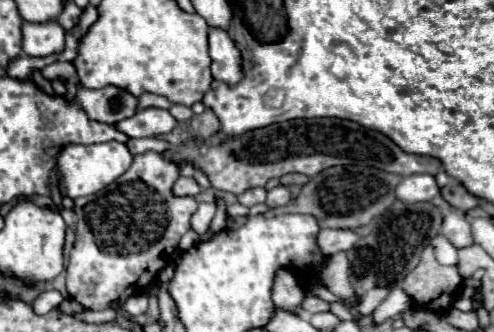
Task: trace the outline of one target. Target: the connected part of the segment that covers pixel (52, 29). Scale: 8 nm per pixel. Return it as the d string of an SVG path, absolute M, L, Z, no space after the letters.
M58 22L30 24L22 26L22 50L28 56L50 56L64 50L64 28Z

